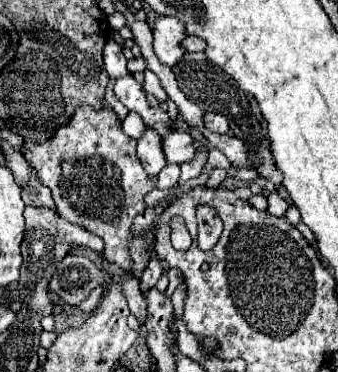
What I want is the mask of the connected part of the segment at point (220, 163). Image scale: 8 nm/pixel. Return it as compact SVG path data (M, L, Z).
M209 147L209 159L201 170L201 173L210 172L214 167L221 167L225 170L230 168L227 157L217 148Z

